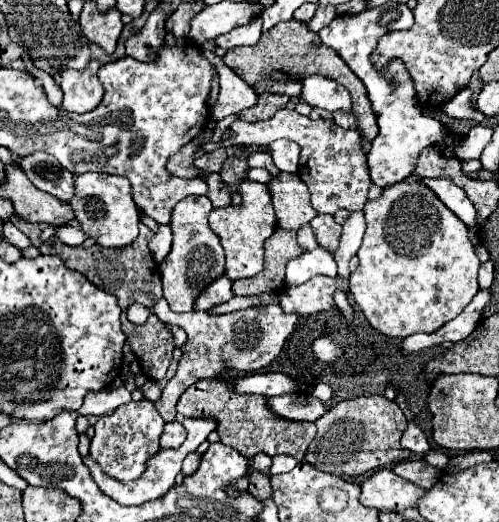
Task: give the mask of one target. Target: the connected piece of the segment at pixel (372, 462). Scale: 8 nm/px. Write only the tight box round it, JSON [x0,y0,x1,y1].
[306,395,410,475]

